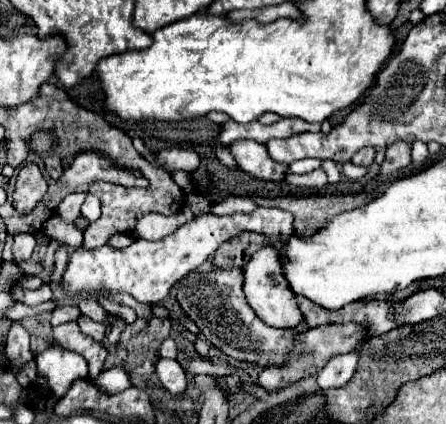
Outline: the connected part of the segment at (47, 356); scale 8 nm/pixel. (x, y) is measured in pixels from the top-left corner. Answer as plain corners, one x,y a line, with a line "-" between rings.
53,341
39,357
37,357
39,375
47,377
53,395
63,397
73,381
87,379
89,367
85,357
75,351
63,349
57,341

